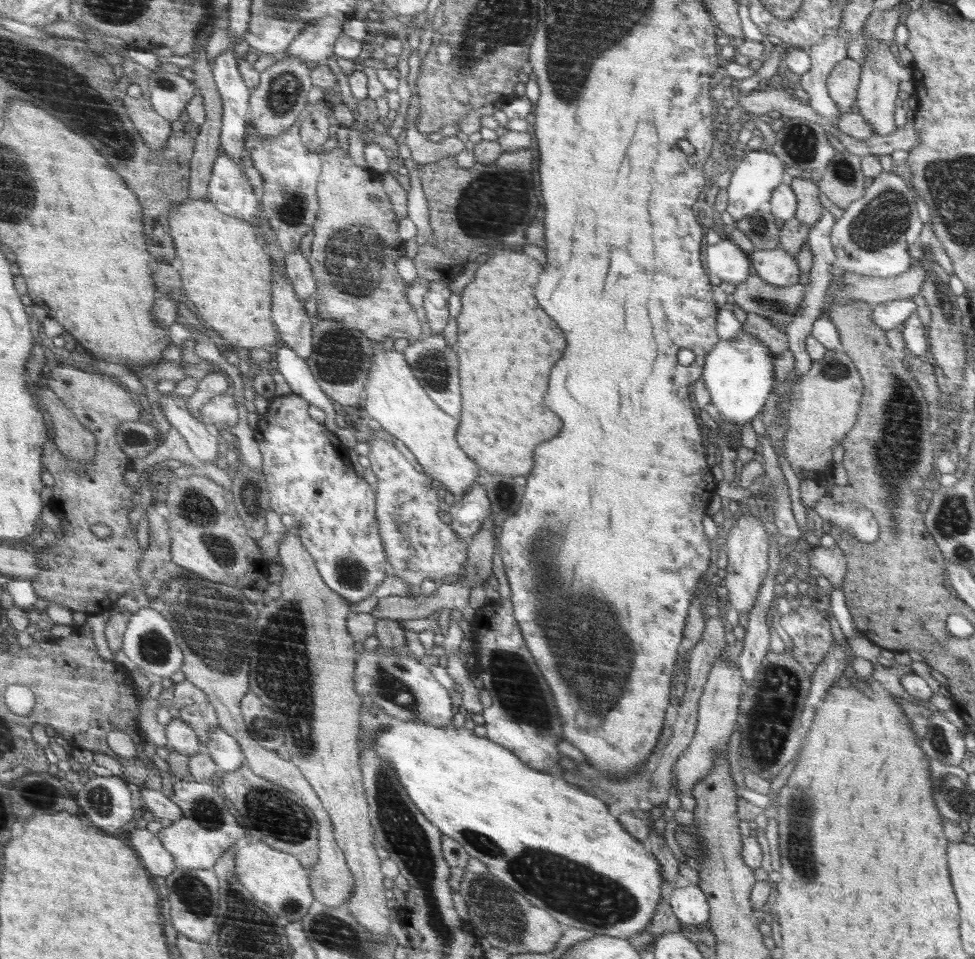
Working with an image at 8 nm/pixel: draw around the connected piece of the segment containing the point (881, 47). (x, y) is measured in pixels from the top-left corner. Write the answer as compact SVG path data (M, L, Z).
M869 42L864 47L866 50L866 59L861 66L861 75L857 88L856 110L864 115L866 119L873 125L876 130L876 136L888 136L896 130L894 124L894 106L896 106L896 98L898 98L898 82L900 80L909 80L908 74L904 68L900 68L898 60L892 56L890 48L886 46L886 42Z

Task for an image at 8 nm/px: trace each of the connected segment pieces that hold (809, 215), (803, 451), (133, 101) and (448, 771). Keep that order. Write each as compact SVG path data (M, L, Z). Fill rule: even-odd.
M802 176L790 178L787 181L797 196L795 220L808 226L812 226L816 221L820 221L822 204L818 200L816 184L812 184L812 180L810 182L802 180Z
M827 349L821 359L812 360L806 374L794 381L788 405L788 434L783 439L783 445L786 461L800 479L832 471L832 447L841 444L844 436L854 428L860 412L864 384L859 373L849 355L840 349Z
M127 95L124 101L130 117L134 119L148 146L162 152L172 138L172 121L155 109L151 98L134 98Z
M393 720L386 729L375 734L374 746L377 755L388 761L393 770L397 771L402 786L405 786L406 792L416 803L418 810L421 810L422 814L442 831L442 834L446 834L452 840L459 842L472 858L478 858L482 864L485 864L493 876L504 882L510 889L524 895L526 900L529 900L534 906L548 911L558 922L592 932L594 937L608 936L628 939L641 934L654 919L661 900L664 900L661 887L667 884L662 880L662 870L658 866L657 858L646 843L640 842L629 832L626 832L619 821L614 804L607 804L598 797L582 791L580 787L567 783L564 779L553 778L546 771L539 771L530 767L527 763L522 762L508 747L502 746L501 743L494 742L487 737L477 736L472 730L465 727L433 726L433 723L422 722L421 720L411 720L410 722Z

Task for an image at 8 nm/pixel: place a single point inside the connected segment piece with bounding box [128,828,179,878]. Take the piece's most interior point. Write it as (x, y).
(159, 860)

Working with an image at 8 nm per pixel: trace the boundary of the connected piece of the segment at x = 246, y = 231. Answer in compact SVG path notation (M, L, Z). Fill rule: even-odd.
M204 199L176 205L171 226L178 256L184 260L182 282L186 284L188 298L198 304L208 326L237 350L275 344L276 326L270 310L273 266L270 268L268 252L258 241L251 223L222 212Z

